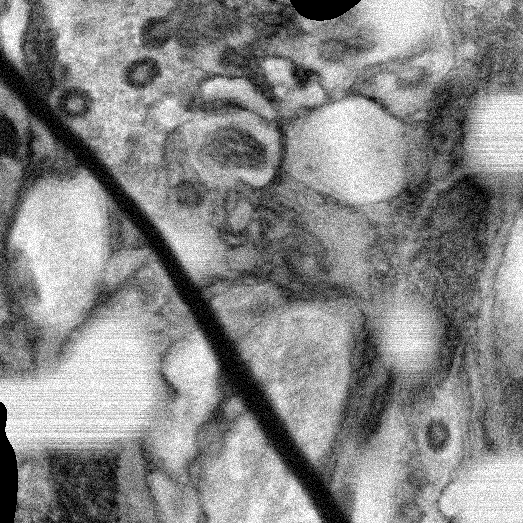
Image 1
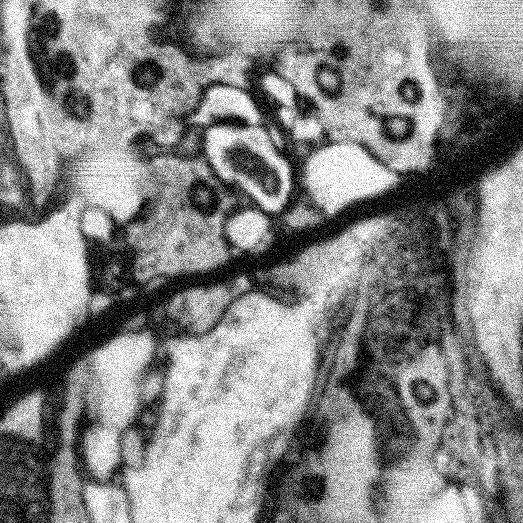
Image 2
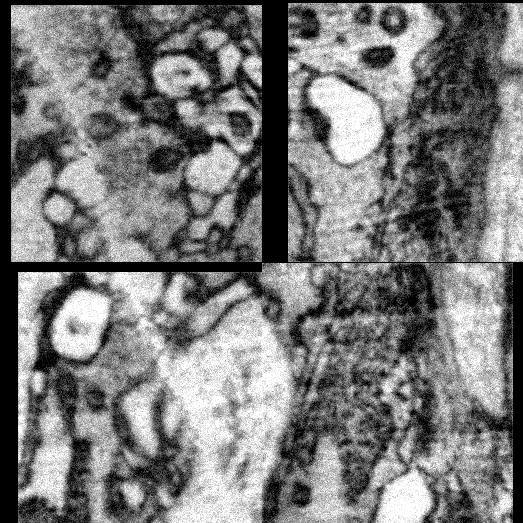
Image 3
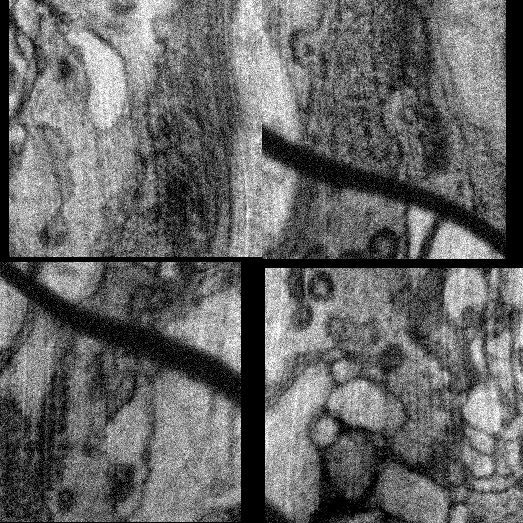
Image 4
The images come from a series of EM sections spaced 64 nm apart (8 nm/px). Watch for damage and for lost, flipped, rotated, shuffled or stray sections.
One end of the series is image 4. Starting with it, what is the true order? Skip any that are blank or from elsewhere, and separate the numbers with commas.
4, 3, 2, 1

